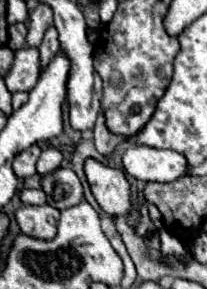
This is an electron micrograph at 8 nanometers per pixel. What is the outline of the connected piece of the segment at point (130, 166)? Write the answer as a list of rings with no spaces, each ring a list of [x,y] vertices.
[[[146,145],[128,147],[122,163],[126,173],[146,183],[170,183],[184,175],[188,169],[188,163],[184,163],[184,157],[180,153],[168,149],[152,149]]]

